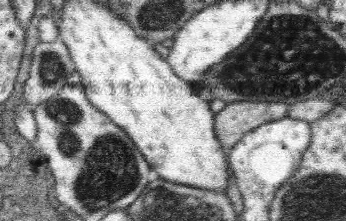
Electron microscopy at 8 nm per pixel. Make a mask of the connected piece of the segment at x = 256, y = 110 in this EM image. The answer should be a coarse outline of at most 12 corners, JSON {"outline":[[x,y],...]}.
{"outline":[[236,101],[215,114],[214,132],[231,149],[262,124],[288,117],[290,105]]}

